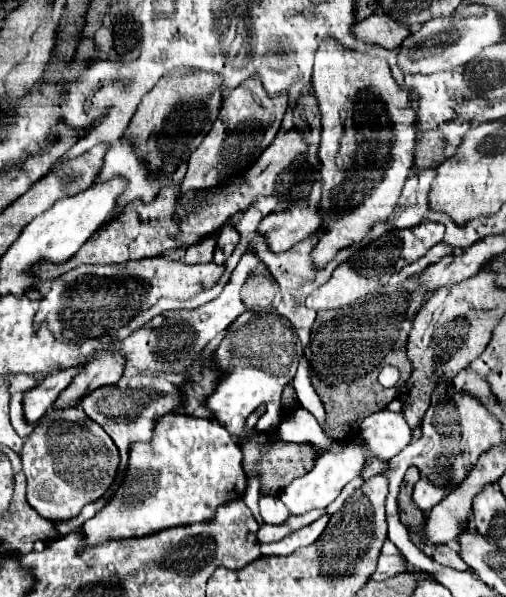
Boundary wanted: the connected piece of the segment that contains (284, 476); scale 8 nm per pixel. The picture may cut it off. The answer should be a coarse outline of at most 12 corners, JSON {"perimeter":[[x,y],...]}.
{"perimeter":[[253,428],[241,444],[247,478],[287,488],[315,468],[321,450]]}

